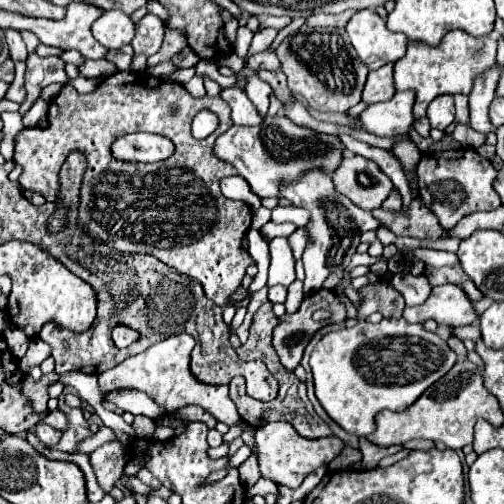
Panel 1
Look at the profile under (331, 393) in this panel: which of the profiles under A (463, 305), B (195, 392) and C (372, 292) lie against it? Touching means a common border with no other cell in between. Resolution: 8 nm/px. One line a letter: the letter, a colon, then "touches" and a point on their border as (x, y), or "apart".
A: touches (408, 321)
B: apart
C: touches (393, 317)

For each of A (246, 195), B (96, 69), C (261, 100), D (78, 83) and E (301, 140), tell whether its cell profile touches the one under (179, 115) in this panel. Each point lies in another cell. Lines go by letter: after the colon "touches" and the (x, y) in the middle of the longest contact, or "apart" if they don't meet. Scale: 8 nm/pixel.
A: touches (228, 197)
B: touches (108, 75)
C: apart
D: touches (84, 93)
E: touches (217, 156)

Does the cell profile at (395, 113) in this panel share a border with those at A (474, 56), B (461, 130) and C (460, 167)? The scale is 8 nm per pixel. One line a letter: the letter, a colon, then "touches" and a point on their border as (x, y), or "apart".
A: touches (414, 101)
B: apart
C: apart

